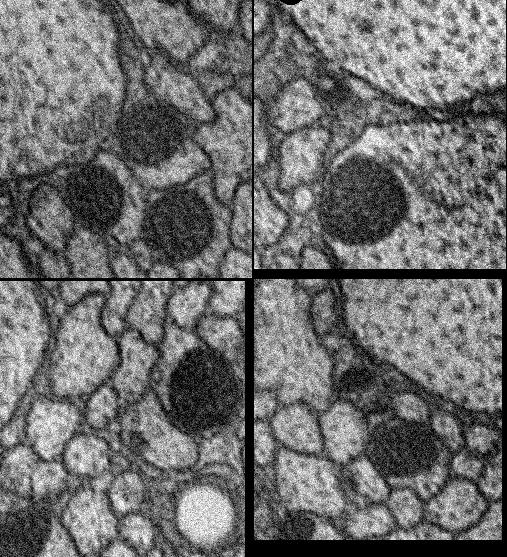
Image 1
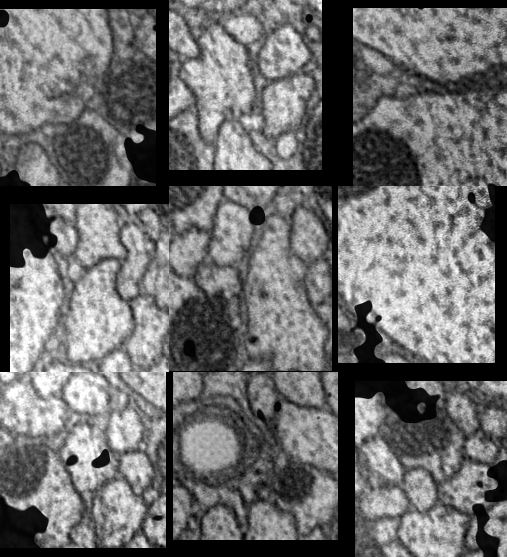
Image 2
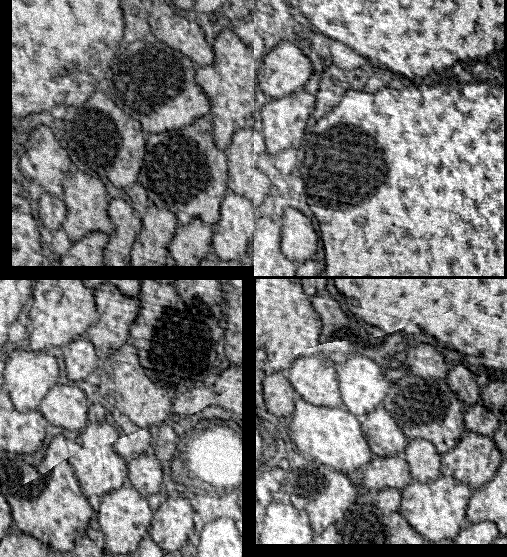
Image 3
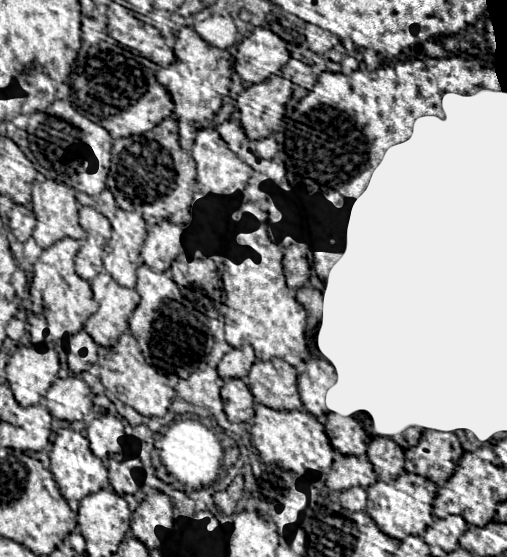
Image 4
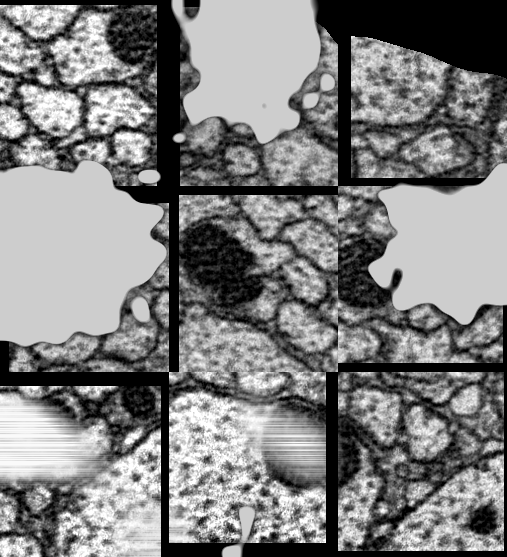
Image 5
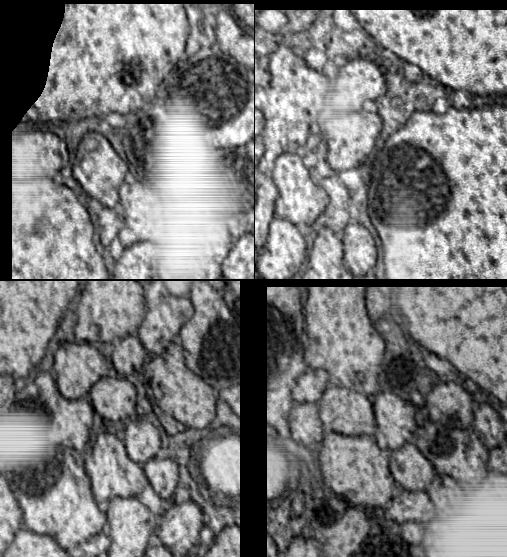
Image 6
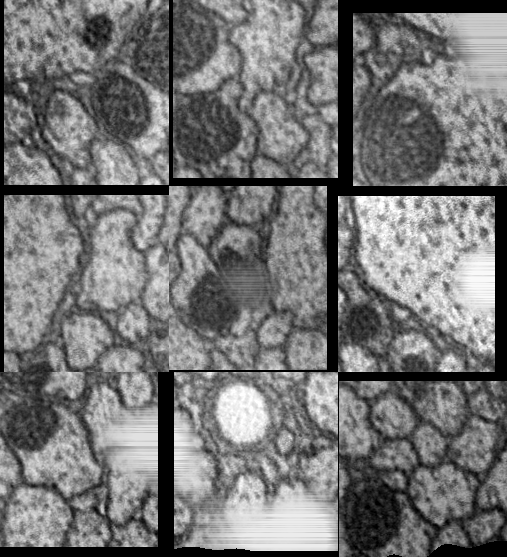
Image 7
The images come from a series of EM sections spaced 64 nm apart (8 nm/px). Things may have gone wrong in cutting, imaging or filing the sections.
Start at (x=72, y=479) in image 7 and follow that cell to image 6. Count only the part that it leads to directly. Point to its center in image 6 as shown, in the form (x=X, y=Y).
(x=55, y=494)

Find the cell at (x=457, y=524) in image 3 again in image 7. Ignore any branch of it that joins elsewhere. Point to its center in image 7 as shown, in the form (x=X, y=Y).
(x=442, y=494)

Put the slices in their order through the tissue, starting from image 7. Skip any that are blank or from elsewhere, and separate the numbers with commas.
7, 6, 5, 4, 3, 2, 1

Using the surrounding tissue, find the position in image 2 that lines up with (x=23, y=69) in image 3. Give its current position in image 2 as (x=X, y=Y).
(x=14, y=85)

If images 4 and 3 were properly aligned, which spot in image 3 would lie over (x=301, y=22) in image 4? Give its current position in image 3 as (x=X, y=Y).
(x=330, y=39)

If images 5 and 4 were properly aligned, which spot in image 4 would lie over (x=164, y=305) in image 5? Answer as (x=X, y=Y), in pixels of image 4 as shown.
(x=235, y=365)

